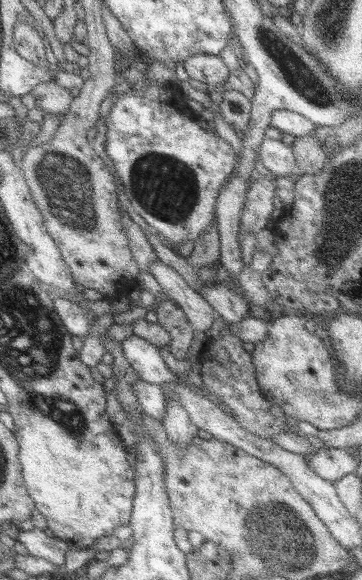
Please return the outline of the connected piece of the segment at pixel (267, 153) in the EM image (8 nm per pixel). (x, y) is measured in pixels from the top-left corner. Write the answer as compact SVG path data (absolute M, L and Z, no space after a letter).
M263 137L258 156L261 166L269 170L273 177L293 177L295 182L299 176L292 148L280 140Z

